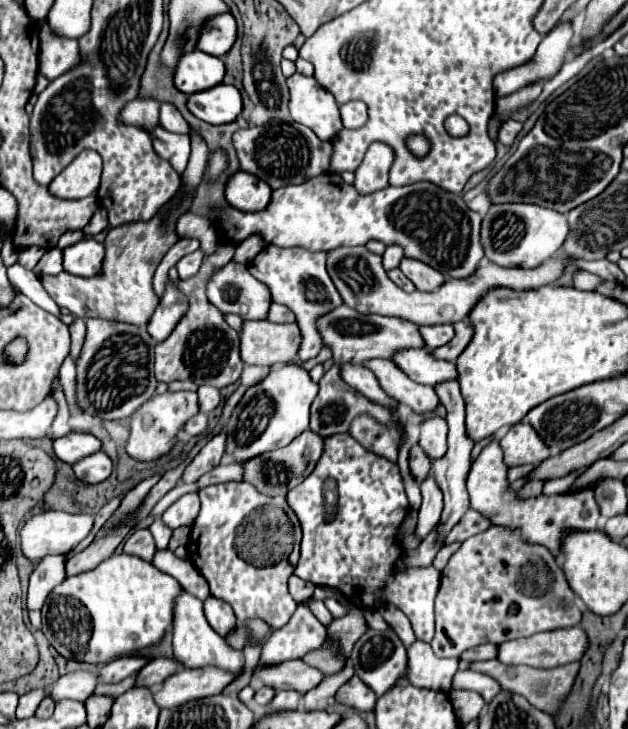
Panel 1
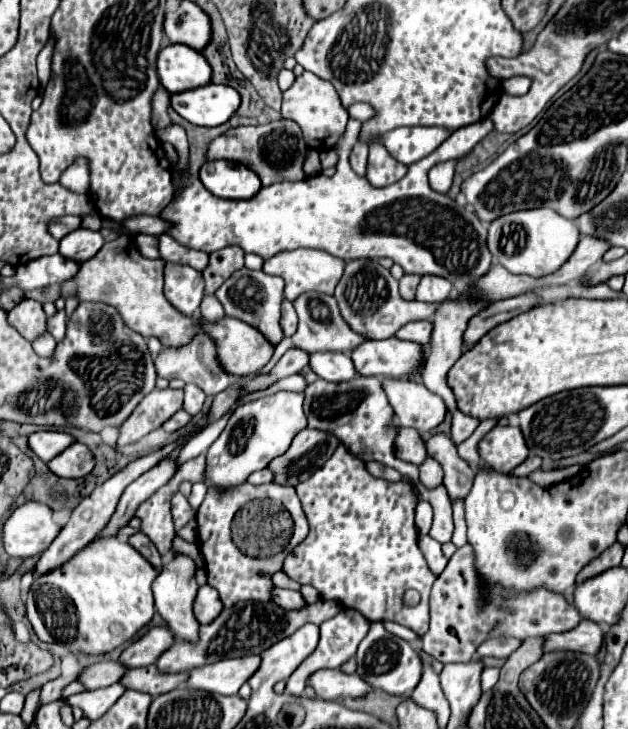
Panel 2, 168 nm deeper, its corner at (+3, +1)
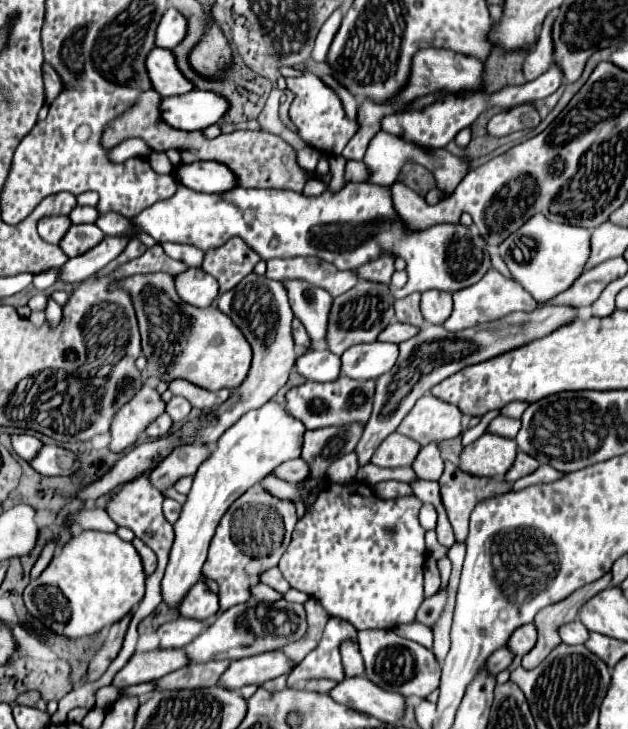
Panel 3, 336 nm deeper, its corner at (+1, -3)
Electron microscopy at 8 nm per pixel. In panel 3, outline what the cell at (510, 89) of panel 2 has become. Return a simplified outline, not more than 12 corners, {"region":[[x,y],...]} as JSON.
{"region":[[553,9],[539,33],[533,53],[523,63],[527,81],[537,79],[553,63]]}

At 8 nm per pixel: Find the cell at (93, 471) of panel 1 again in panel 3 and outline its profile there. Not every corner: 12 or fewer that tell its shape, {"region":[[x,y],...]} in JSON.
{"region":[[43,445],[29,465],[41,475],[71,475],[79,461],[59,445]]}

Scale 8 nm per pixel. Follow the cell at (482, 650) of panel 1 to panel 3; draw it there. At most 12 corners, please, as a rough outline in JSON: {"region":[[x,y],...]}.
{"region":[[519,627],[509,645],[519,657],[535,647],[537,627]]}

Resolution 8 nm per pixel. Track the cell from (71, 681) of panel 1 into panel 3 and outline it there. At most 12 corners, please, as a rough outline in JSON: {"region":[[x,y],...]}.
{"region":[[140,635],[113,685],[157,681],[189,665],[183,649],[161,649],[159,637]]}

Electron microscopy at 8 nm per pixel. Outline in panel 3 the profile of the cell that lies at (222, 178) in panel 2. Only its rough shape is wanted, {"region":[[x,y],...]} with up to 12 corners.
{"region":[[181,163],[175,179],[201,193],[235,189],[221,163]]}

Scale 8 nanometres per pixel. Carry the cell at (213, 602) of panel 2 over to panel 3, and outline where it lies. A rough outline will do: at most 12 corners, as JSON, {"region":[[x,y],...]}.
{"region":[[203,579],[179,603],[179,613],[191,619],[213,619],[217,595]]}

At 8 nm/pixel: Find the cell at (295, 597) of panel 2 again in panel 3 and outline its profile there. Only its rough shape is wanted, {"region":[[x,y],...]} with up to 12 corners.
{"region":[[263,583],[251,587],[256,601],[277,601],[279,593]]}

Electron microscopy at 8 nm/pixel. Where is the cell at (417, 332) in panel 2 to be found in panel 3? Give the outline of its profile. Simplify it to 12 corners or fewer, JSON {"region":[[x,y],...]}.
{"region":[[391,323],[379,333],[379,341],[401,343],[415,335],[407,323]]}

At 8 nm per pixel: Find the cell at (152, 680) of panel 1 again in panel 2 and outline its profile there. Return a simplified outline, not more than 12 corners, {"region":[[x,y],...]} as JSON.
{"region":[[237,603],[209,625],[201,643],[173,643],[161,673],[181,673],[227,657],[259,655],[301,623],[323,623],[341,603],[305,611]]}

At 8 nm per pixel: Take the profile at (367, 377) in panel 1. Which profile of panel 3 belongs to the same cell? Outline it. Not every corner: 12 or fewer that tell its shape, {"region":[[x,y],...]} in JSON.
{"region":[[327,349],[297,357],[305,379],[335,381],[341,359]]}

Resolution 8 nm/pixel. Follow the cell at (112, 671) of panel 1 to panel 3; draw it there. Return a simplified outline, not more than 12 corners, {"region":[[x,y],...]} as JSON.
{"region":[[179,617],[157,629],[161,647],[185,647],[211,621]]}

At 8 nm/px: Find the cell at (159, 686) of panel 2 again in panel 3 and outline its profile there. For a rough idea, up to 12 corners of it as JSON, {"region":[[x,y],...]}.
{"region":[[229,659],[191,663],[157,681],[159,691],[219,683]]}

